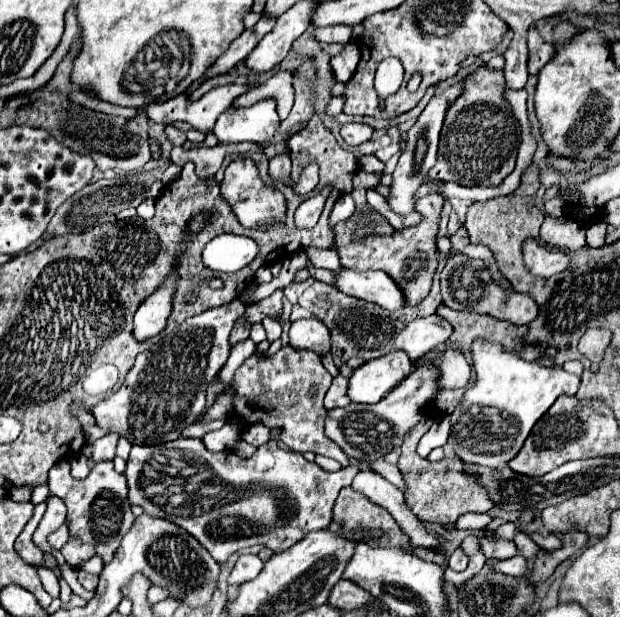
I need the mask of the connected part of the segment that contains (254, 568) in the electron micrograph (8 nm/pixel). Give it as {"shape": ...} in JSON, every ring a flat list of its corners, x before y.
{"shape":[[242,554,236,560,236,564,234,564,234,568,232,568,230,576,228,576,228,584,230,586,240,586,240,584,244,584,248,580,254,580,260,574,262,566,264,566,264,562,258,556]]}

